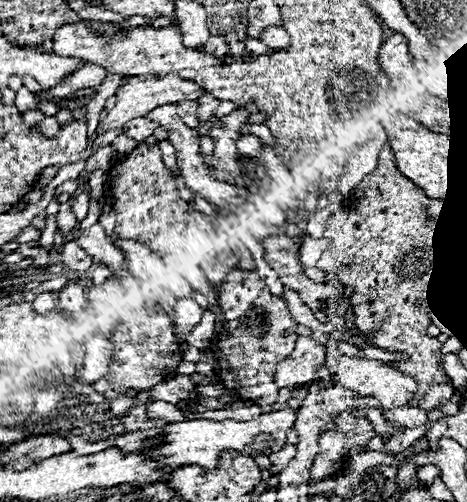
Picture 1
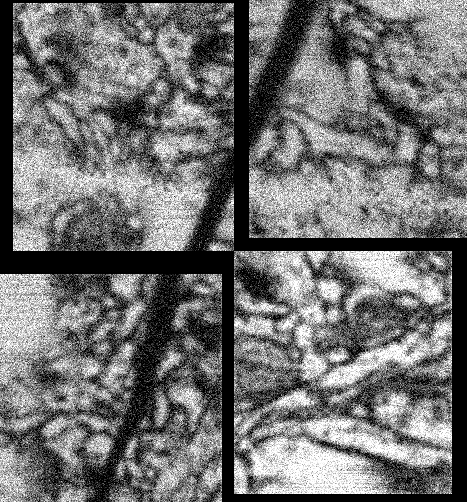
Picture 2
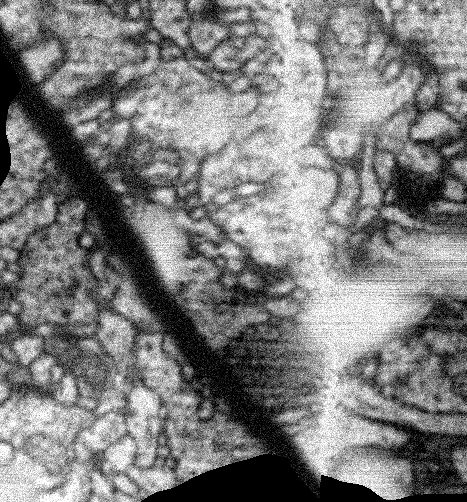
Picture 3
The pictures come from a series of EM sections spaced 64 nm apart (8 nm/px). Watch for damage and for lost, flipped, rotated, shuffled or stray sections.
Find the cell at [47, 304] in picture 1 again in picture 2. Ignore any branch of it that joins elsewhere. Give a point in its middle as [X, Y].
[371, 317]

